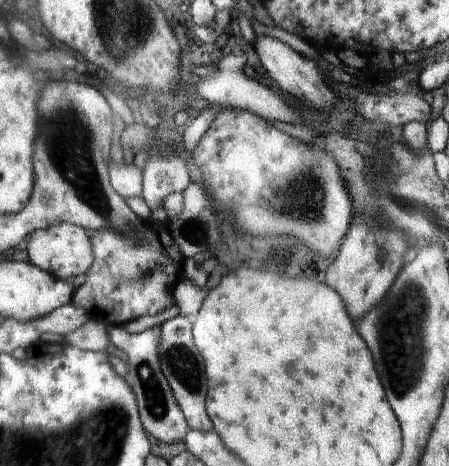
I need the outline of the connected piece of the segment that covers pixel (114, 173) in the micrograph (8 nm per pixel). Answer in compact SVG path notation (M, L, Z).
M114 154L110 155L110 174L114 188L123 197L140 198L144 196L145 172L136 164L118 164Z

